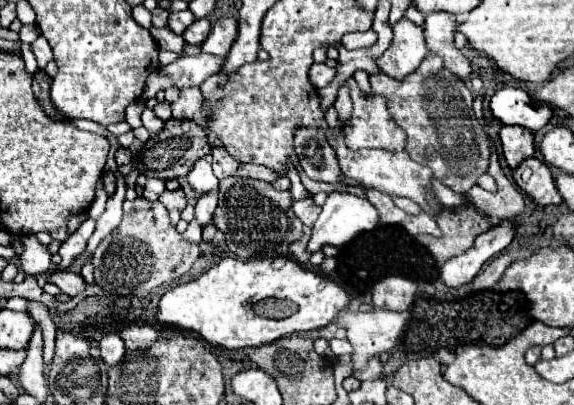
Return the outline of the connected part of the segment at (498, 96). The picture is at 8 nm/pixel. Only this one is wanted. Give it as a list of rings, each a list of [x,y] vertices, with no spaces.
[[[503,87],[491,97],[491,111],[503,125],[521,125],[529,131],[539,131],[553,117],[549,105],[539,105],[523,89]]]

